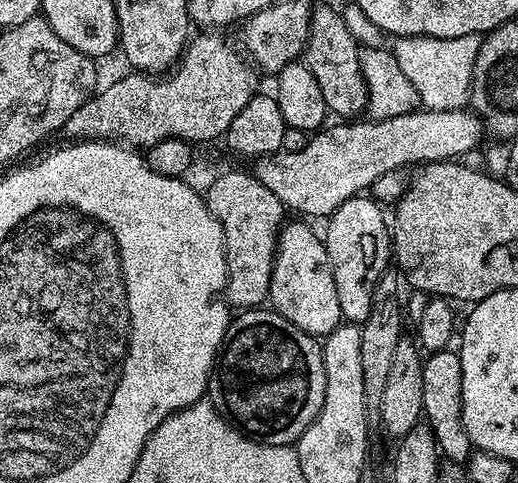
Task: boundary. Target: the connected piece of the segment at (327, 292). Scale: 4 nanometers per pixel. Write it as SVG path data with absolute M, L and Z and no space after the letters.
M287 221L279 230L268 302L277 314L284 316L284 320L322 340L344 322L340 299L336 296L336 276L332 276L332 260L323 239L302 223L305 221L294 221L298 222Z

